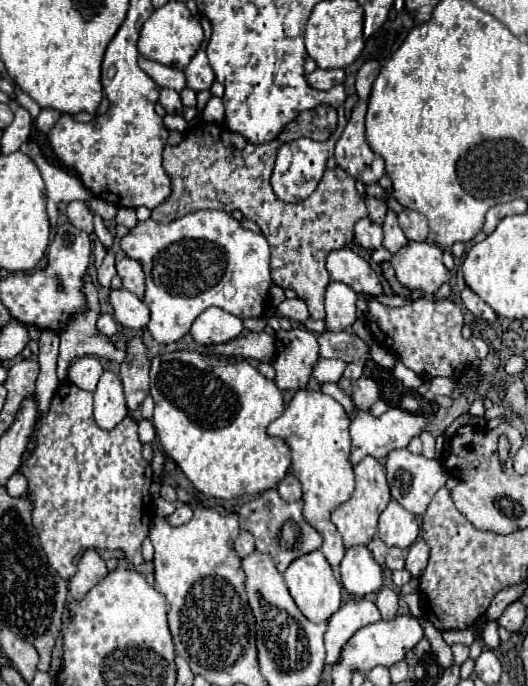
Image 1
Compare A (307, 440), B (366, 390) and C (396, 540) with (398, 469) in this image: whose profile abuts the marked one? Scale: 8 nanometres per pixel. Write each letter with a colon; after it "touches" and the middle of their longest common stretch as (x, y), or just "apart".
A: apart
B: apart
C: touches (405, 508)

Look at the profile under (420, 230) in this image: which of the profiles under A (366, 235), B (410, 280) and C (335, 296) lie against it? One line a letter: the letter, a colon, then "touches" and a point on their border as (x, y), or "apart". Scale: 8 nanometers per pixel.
A: apart
B: touches (417, 241)
C: apart

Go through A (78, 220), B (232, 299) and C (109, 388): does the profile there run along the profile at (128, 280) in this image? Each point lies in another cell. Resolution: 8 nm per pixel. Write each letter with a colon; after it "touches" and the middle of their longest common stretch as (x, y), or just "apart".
A: apart
B: touches (135, 260)
C: apart

